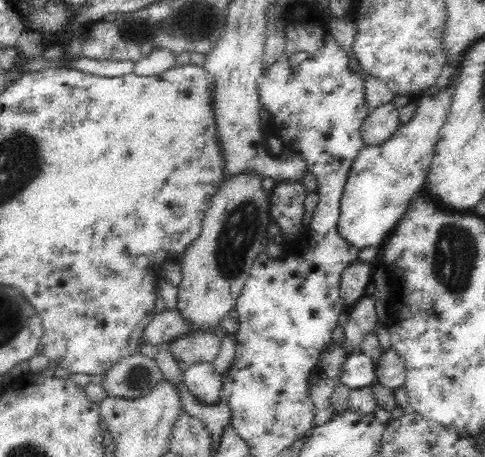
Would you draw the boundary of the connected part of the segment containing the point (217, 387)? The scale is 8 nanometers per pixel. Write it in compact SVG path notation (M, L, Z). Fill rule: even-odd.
M200 362L185 368L182 381L202 404L214 405L221 393L222 376L212 363Z

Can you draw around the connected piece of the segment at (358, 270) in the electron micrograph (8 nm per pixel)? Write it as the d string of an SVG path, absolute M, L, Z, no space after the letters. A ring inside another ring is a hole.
M356 259L341 276L340 295L343 305L349 310L366 294L366 286L373 280L373 264Z

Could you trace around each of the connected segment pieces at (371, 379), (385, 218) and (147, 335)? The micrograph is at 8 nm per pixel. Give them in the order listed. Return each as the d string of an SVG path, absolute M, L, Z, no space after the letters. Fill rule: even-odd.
M352 352L347 356L347 360L343 364L342 373L338 379L343 385L351 389L371 386L377 380L375 365L362 352Z
M454 76L437 95L423 95L416 104L412 120L402 123L386 142L360 148L342 190L338 218L338 233L352 246L360 250L382 246L408 205L422 192L440 129L450 112L456 83Z
M164 310L157 314L144 330L140 344L159 345L192 333L191 324L177 310Z

